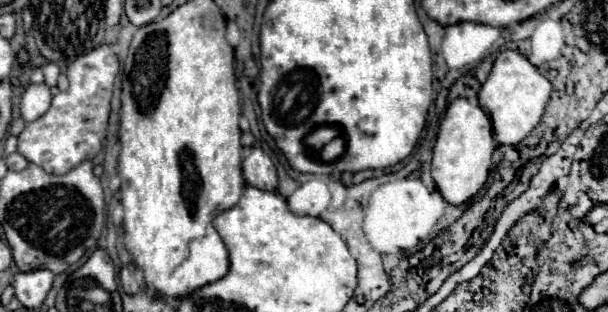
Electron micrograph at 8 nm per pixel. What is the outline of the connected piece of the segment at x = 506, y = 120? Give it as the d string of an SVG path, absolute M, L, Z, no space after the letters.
M502 51L496 57L488 81L482 85L478 93L478 103L484 109L484 113L488 111L486 115L490 115L494 139L500 145L518 145L540 123L544 107L550 101L550 93L550 81L526 57L522 57L516 51Z

